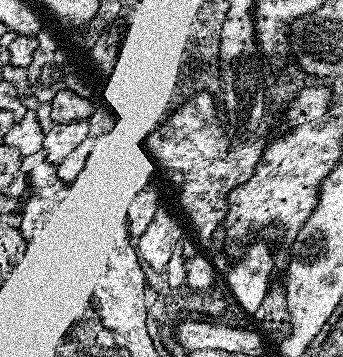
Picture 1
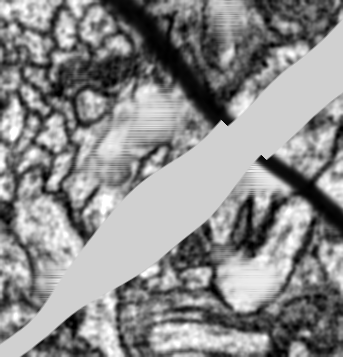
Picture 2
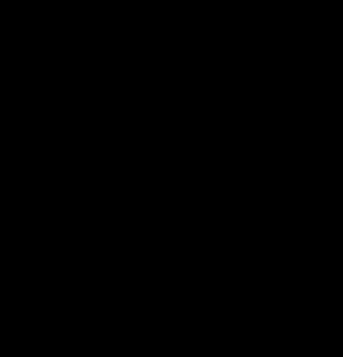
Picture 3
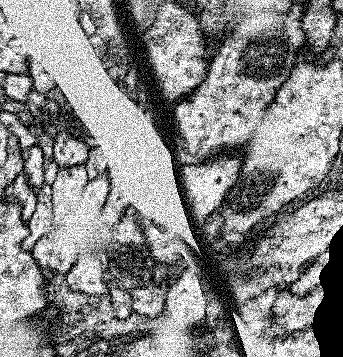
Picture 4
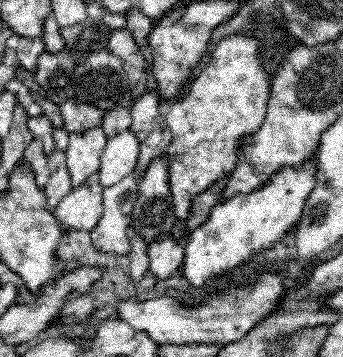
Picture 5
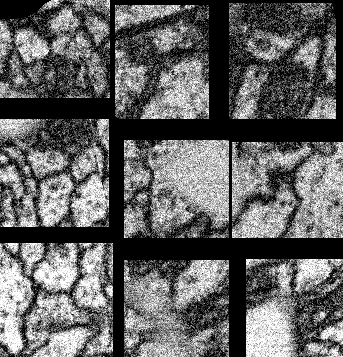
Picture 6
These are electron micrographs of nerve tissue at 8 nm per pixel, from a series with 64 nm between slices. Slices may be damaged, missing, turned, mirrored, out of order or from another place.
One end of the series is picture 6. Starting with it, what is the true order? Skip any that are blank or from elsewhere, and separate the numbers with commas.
6, 5, 4, 2, 1

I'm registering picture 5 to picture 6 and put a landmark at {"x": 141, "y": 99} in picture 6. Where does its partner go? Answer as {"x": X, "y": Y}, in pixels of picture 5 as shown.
{"x": 197, "y": 73}

